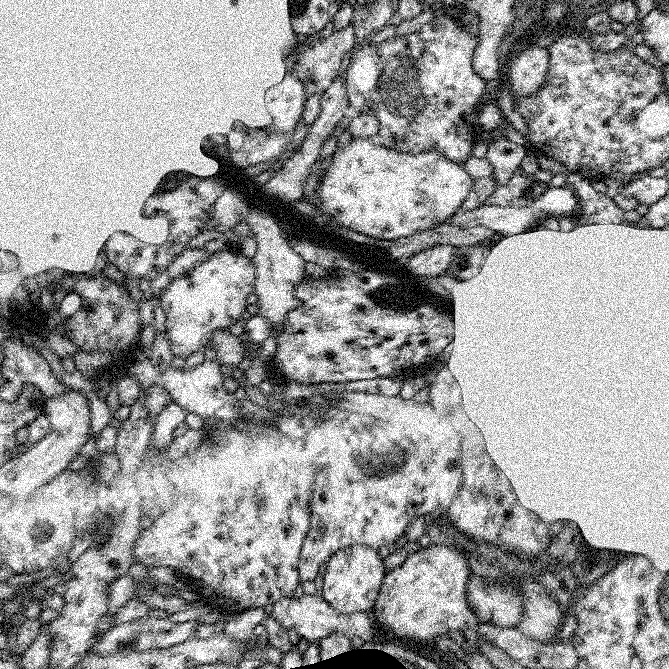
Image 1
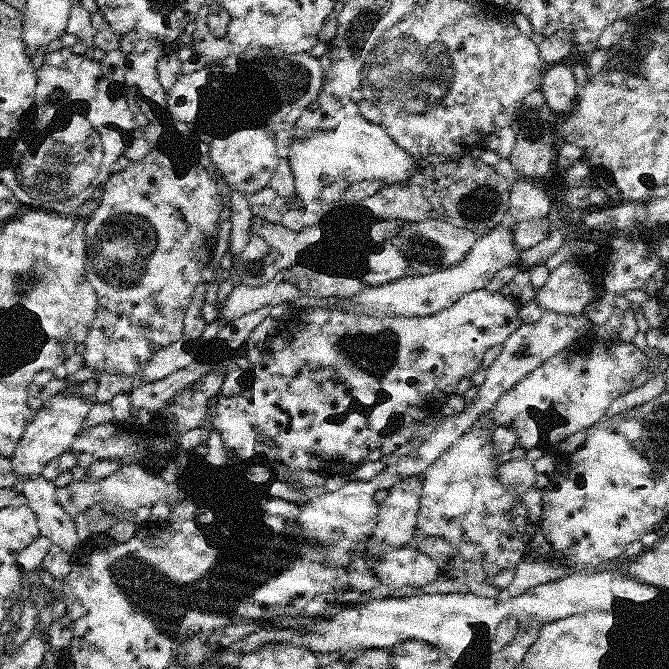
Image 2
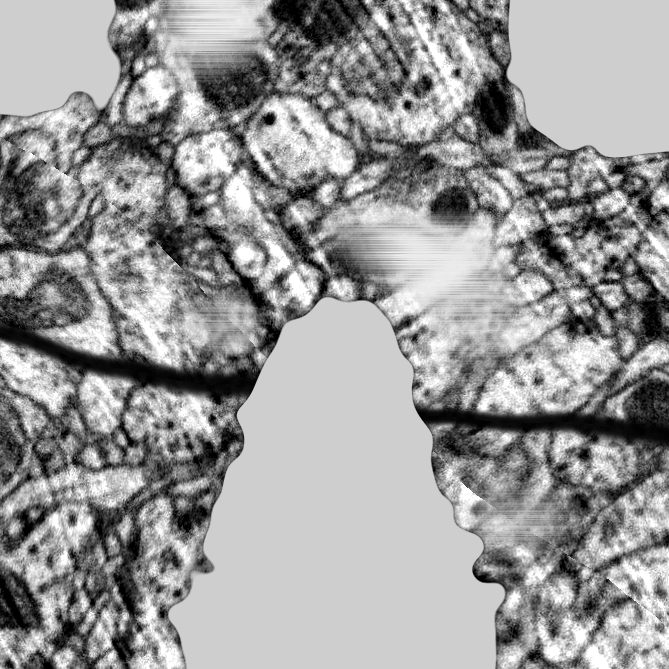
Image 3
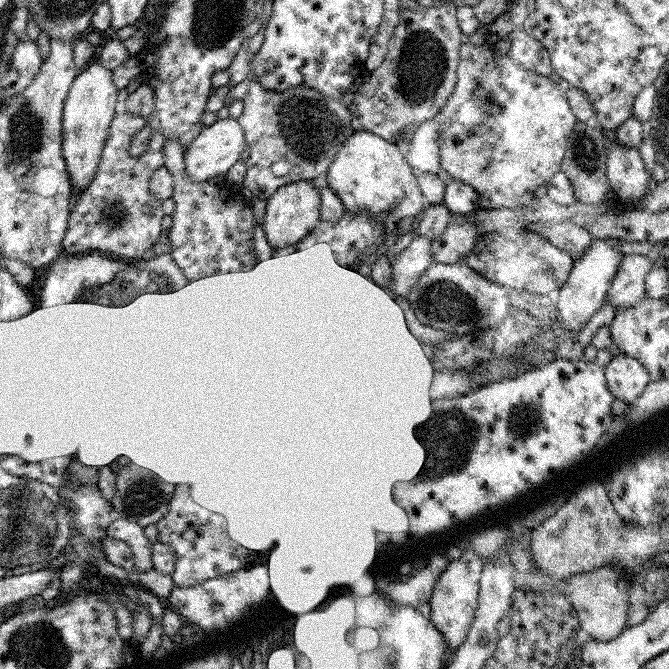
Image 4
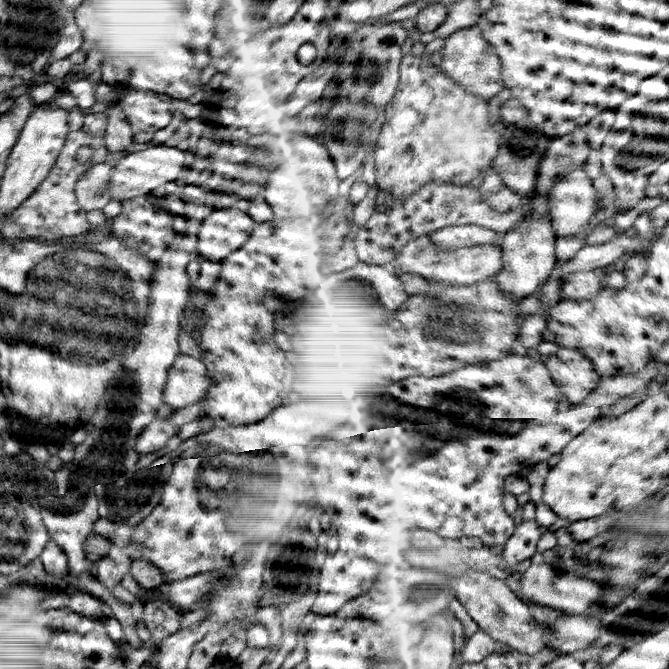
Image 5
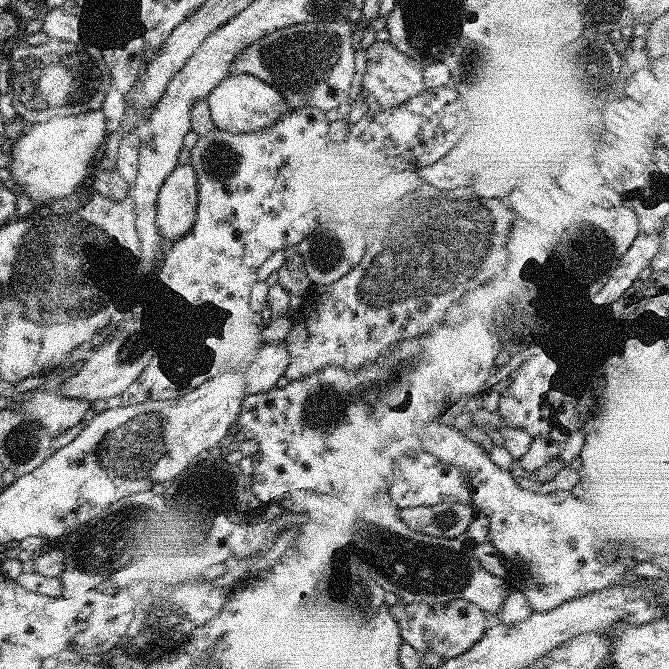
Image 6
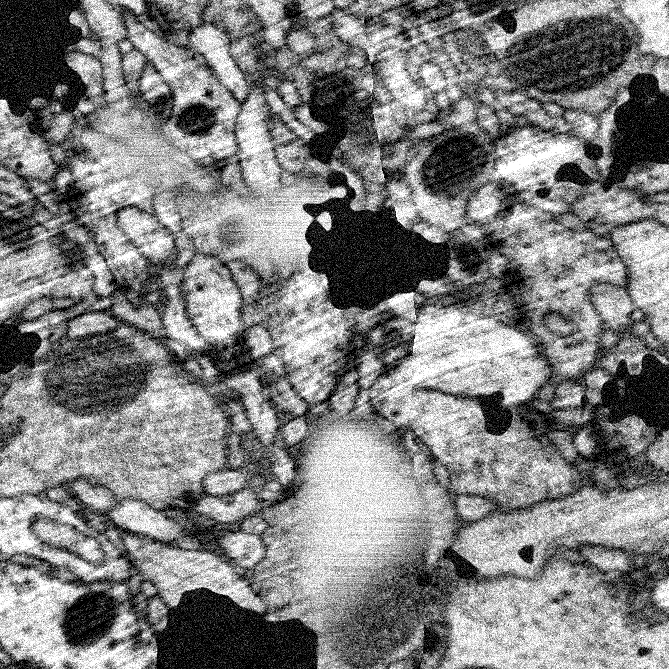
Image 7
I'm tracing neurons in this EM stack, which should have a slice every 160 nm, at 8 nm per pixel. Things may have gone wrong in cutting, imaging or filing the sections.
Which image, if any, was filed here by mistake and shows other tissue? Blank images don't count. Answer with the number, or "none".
7

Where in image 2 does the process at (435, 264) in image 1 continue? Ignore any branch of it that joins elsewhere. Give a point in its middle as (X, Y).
(383, 264)

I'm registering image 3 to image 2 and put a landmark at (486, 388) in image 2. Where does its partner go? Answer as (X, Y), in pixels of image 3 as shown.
(465, 389)

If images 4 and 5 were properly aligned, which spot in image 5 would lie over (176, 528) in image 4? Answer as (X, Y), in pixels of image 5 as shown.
(167, 527)

